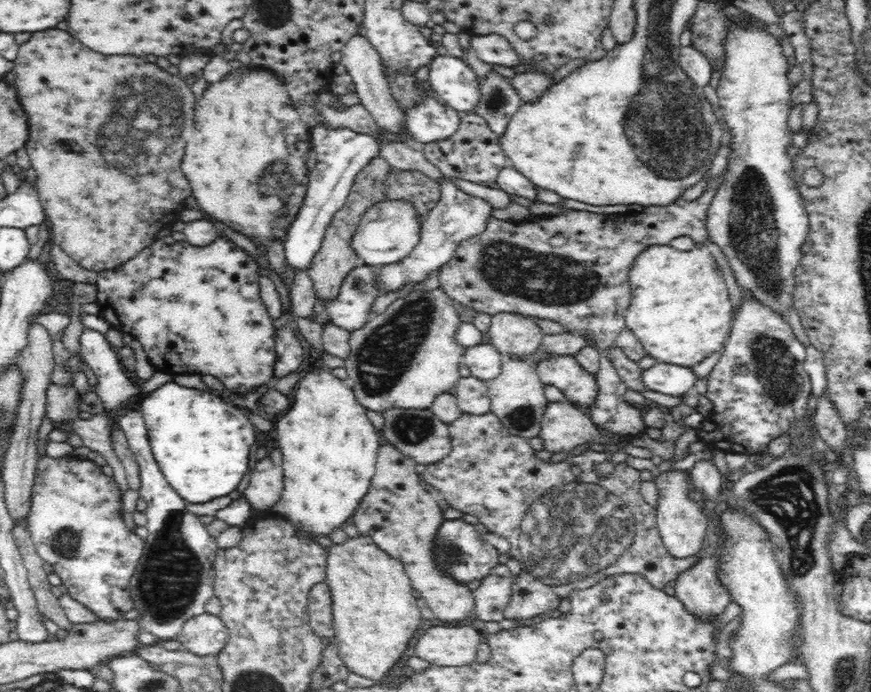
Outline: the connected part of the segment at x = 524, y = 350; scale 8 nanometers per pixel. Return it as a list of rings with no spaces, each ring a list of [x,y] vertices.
[[[498,313],[491,315],[489,327],[490,345],[506,358],[522,358],[532,355],[541,345],[546,334],[542,332],[534,317],[516,313]]]

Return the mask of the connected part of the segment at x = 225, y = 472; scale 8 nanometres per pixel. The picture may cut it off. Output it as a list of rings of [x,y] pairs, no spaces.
[[[174,380],[144,396],[140,410],[148,440],[168,484],[188,504],[203,504],[228,496],[248,472],[254,426],[246,414],[204,390],[186,388]]]

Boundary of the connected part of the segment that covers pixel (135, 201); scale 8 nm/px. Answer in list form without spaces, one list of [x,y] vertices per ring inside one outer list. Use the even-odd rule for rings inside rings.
[[[56,27],[42,32],[33,32],[27,42],[20,44],[18,57],[13,62],[14,72],[16,72],[15,89],[18,92],[19,103],[26,114],[29,128],[29,138],[25,148],[31,160],[31,167],[36,172],[35,186],[49,226],[50,239],[82,268],[98,273],[116,270],[119,265],[134,258],[147,245],[158,241],[160,230],[168,227],[178,218],[185,199],[191,196],[190,182],[182,174],[180,166],[185,155],[182,150],[186,148],[186,136],[195,133],[195,106],[199,96],[195,96],[190,89],[190,79],[182,79],[182,76],[167,72],[166,68],[158,67],[156,63],[150,64],[150,60],[141,57],[99,54],[84,47],[79,40],[70,36],[70,33],[58,30]],[[116,130],[120,130],[120,134],[122,130],[129,130],[128,140],[133,142],[132,146],[123,140],[124,136],[114,136]]]

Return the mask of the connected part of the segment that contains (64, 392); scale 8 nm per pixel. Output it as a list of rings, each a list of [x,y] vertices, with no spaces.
[[[50,383],[47,388],[47,403],[45,406],[45,416],[54,425],[60,422],[74,422],[78,419],[80,410],[78,409],[78,391],[73,387],[62,387]]]

